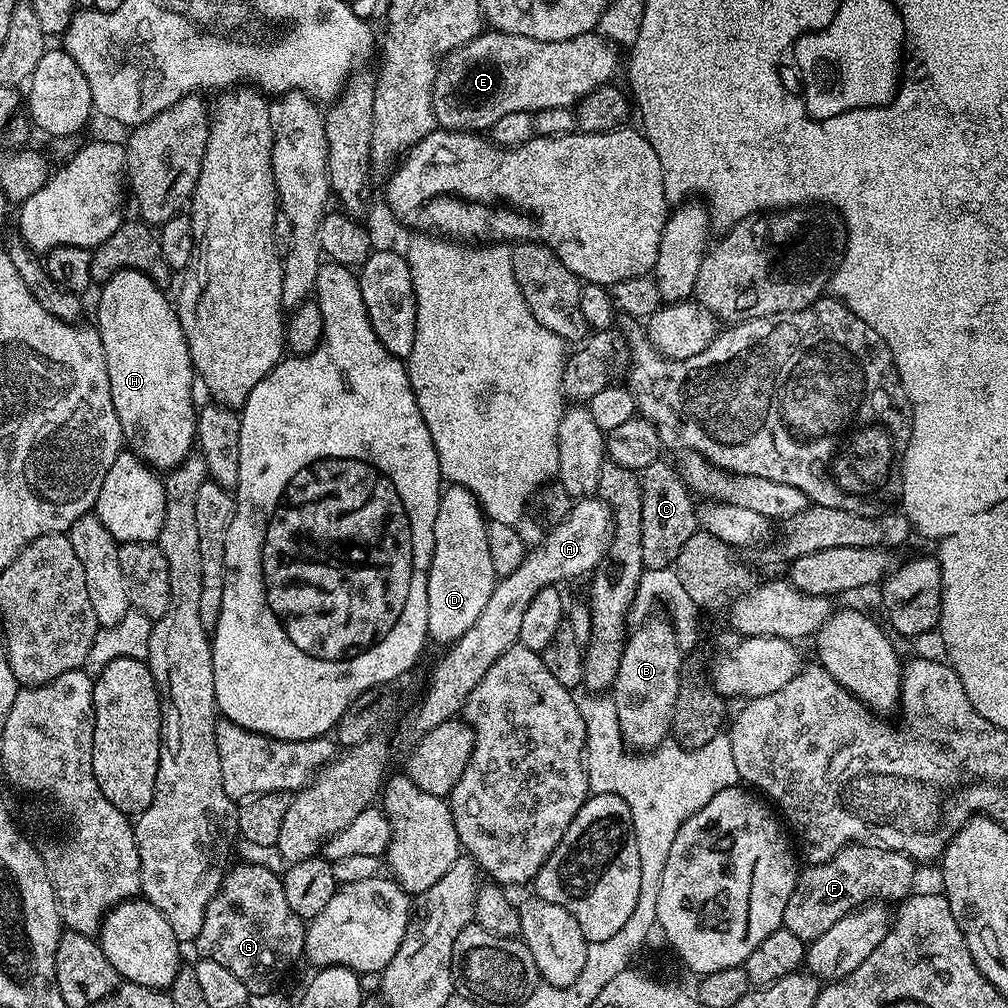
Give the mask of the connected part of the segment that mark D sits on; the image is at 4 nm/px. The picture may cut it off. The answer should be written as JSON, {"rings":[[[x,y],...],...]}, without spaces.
{"rings":[[[451,484],[441,491],[438,512],[434,518],[434,550],[427,574],[427,626],[429,639],[443,646],[451,645],[461,637],[480,614],[476,612],[476,512],[480,509],[477,499],[465,487]]]}

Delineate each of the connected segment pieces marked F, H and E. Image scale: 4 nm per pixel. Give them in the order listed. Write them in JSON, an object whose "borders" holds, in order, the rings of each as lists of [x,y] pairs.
{"borders":[[[[848,844],[834,858],[805,867],[805,872],[803,869],[799,873],[796,889],[790,894],[790,902],[786,902],[782,926],[806,942],[814,941],[826,934],[838,918],[846,918],[846,914],[877,898],[884,902],[908,899],[917,887],[916,868],[917,861],[904,852],[874,844]]],[[[122,270],[103,281],[100,301],[96,304],[94,327],[100,333],[102,350],[106,354],[106,370],[110,378],[110,398],[118,414],[123,443],[153,469],[177,468],[193,451],[197,443],[197,405],[192,405],[194,369],[188,340],[176,317],[171,299],[164,297],[165,289],[138,270]]],[[[495,30],[481,31],[480,35],[474,37],[470,42],[466,42],[461,48],[456,48],[448,53],[440,61],[440,69],[432,83],[432,109],[436,115],[437,125],[441,129],[449,132],[474,132],[477,134],[487,133],[498,122],[498,118],[506,118],[506,114],[518,114],[519,112],[531,112],[533,114],[546,110],[547,108],[572,108],[580,103],[582,98],[586,98],[596,88],[602,88],[613,83],[616,76],[616,67],[621,67],[622,56],[620,60],[619,51],[611,43],[605,40],[599,34],[587,32],[578,38],[566,38],[562,42],[542,42],[534,38],[522,38],[518,34],[506,34]]]]}

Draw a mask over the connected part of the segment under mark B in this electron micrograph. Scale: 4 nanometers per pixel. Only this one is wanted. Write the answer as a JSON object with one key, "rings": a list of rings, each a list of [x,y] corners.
{"rings":[[[649,615],[636,629],[631,629],[624,642],[624,653],[618,666],[610,695],[616,707],[616,717],[624,743],[632,750],[659,748],[669,739],[672,730],[674,702],[680,693],[682,649],[676,641],[671,619],[667,615]]]}

